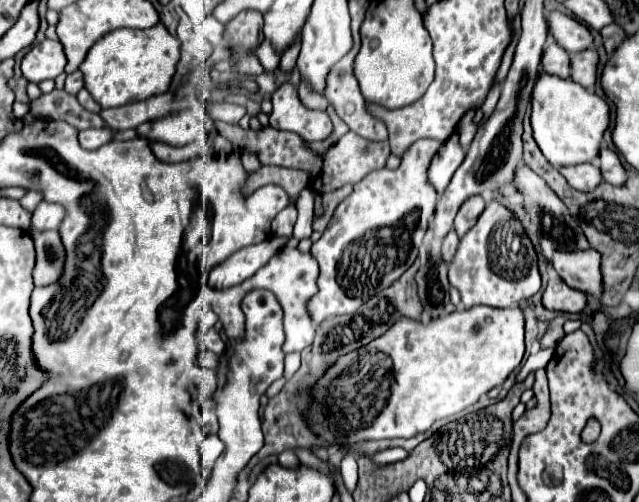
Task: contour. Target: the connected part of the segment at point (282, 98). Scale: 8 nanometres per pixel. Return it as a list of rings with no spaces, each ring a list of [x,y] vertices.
[[[283,84],[272,95],[271,102],[269,125],[273,128],[297,133],[305,142],[321,142],[331,136],[333,124],[327,112],[305,108],[291,84]]]

